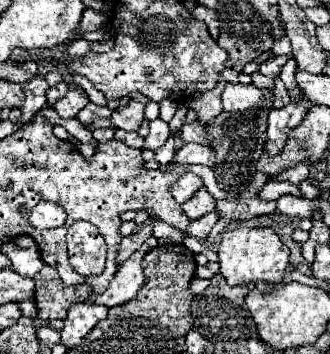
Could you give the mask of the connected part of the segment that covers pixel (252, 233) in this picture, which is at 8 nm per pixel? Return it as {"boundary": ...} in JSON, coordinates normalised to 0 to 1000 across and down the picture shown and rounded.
{"boundary":[[[721,641],[673,658],[667,703],[661,703],[661,743],[667,777],[697,805],[752,805],[758,794],[806,794],[806,799],[848,799],[861,766],[873,754],[879,703],[855,686],[848,664],[818,641]]]}

